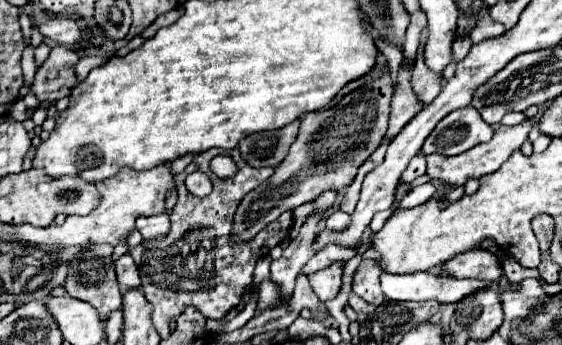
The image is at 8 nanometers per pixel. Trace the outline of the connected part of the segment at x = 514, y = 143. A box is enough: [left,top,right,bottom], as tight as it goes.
[427,119,535,185]

